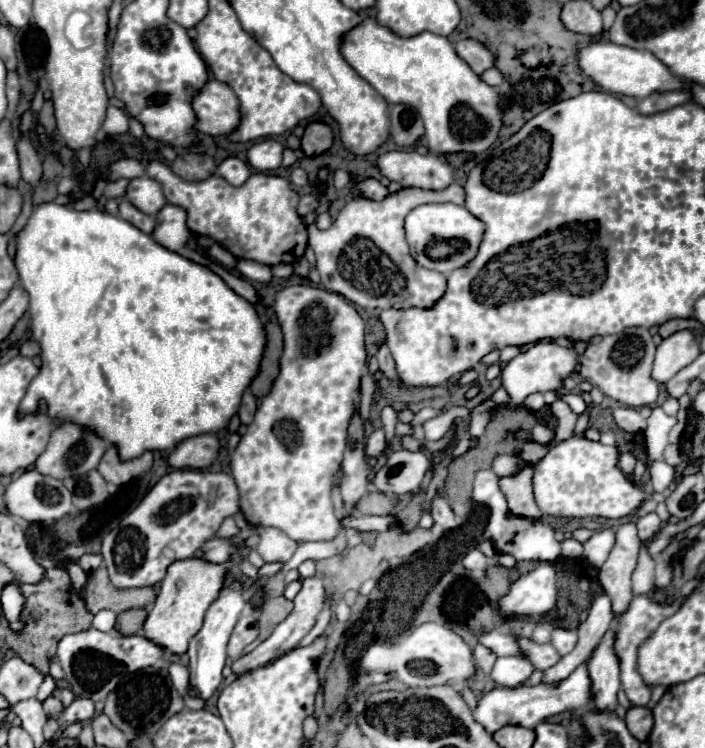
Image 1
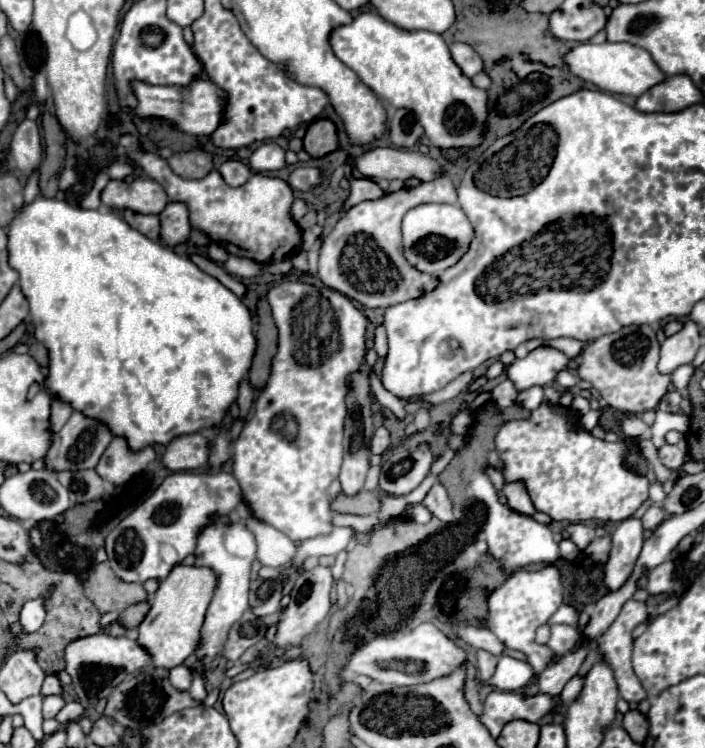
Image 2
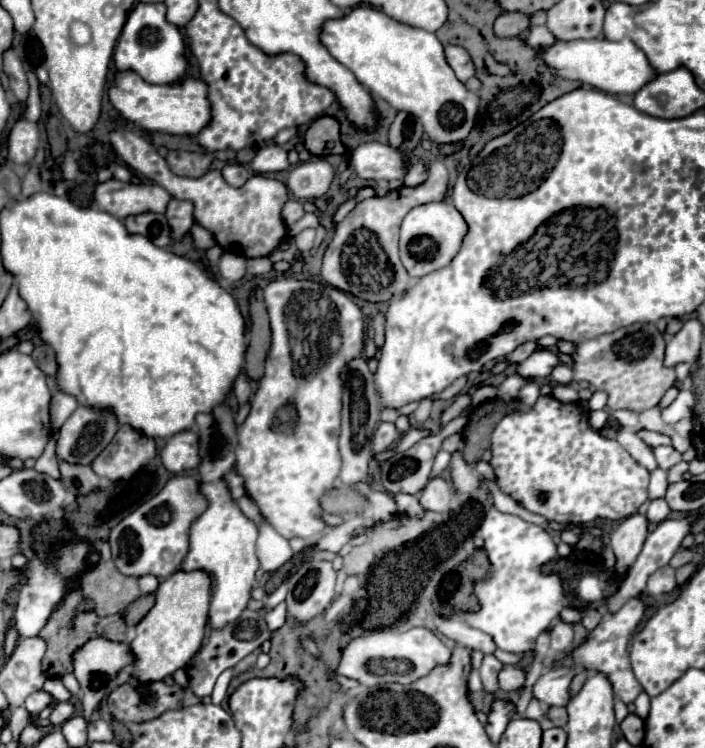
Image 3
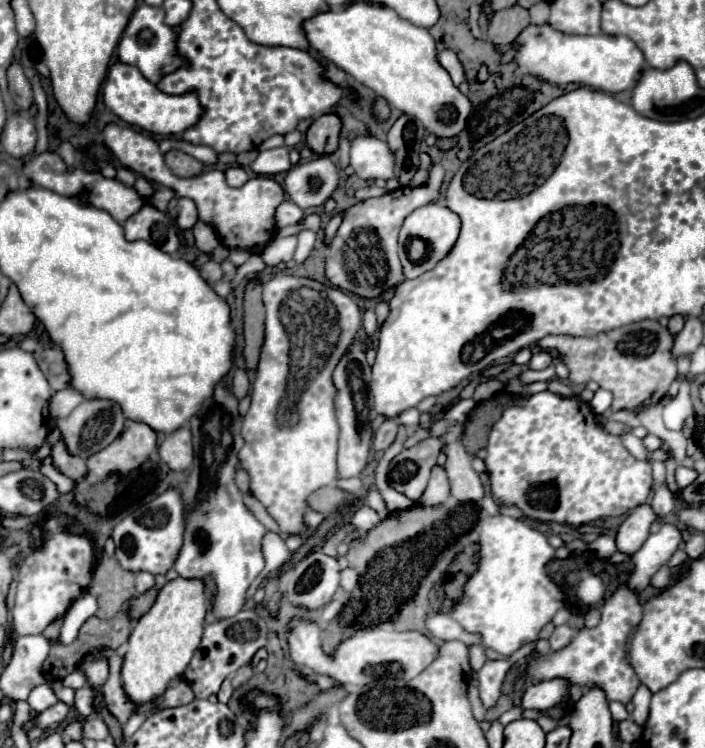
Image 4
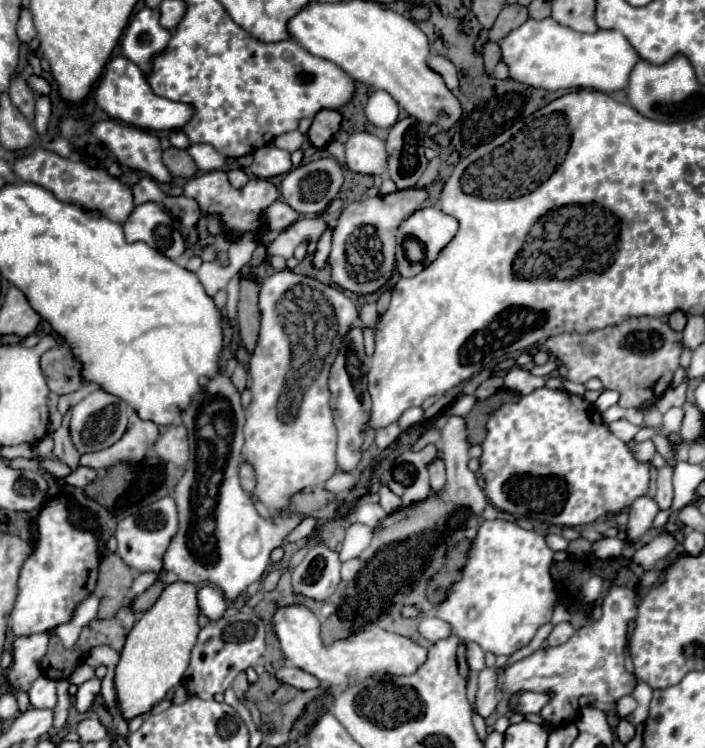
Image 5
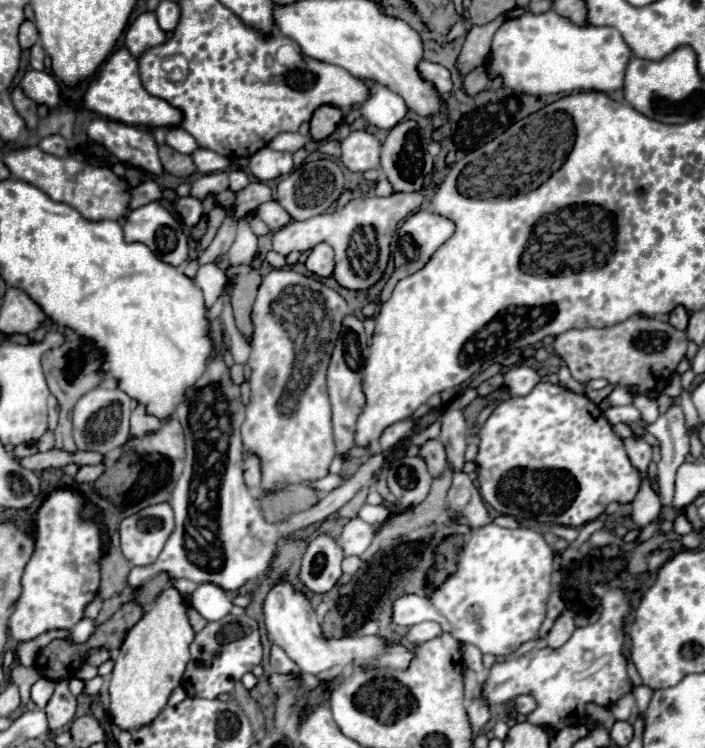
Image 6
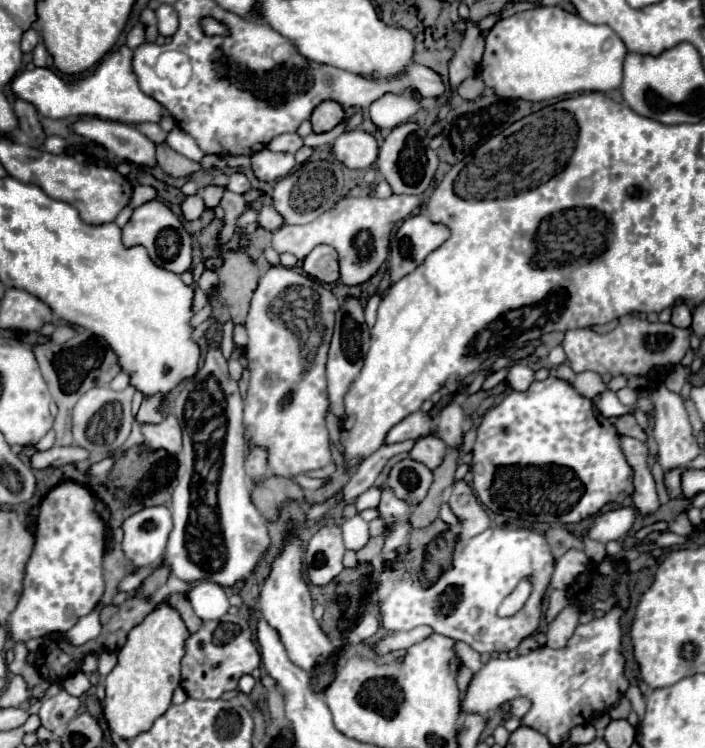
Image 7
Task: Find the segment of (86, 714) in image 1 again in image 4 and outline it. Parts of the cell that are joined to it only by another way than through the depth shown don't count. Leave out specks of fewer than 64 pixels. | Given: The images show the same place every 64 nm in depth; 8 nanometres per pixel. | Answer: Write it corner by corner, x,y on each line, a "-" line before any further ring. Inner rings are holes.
58,702
58,704
54,704
52,708
40,712
40,716
38,716
36,720
30,720
30,722
26,724
26,728
32,726
32,724
38,724
40,728
48,728
48,726
52,726
52,724
62,724
62,722
68,718
68,712
70,712
70,706
64,704
64,702

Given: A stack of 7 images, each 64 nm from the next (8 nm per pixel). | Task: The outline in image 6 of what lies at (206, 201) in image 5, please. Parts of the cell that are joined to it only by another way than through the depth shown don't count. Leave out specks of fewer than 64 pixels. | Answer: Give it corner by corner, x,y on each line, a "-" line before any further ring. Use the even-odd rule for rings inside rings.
212,172
212,174
204,174
194,180
194,184
190,186
190,196
204,200
206,196
210,196
210,194
218,196
224,190
228,190
228,174
226,172
-
250,182
244,190
236,192
236,202
232,204
232,214
234,214
234,218
244,218
250,212
254,212
260,204
264,204
272,198
274,198
274,192
268,184

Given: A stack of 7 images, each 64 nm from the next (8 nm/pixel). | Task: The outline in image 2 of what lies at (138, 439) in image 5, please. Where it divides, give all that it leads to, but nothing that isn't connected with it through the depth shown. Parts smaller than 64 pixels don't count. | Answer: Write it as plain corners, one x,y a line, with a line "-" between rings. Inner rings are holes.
112,438
108,450
102,454
96,472
112,482
112,484
124,484
138,472
142,472
152,460
154,460
152,446
146,446
142,452
132,452
124,438

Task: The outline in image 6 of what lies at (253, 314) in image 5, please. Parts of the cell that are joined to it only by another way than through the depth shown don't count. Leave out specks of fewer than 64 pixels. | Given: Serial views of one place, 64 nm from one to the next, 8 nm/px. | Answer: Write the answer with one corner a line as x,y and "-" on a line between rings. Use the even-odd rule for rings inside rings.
236,266
226,270
228,276
232,278
230,282
230,294
232,294
232,308
234,308
234,318
240,334
244,336
246,342
252,338
252,302
256,300
256,290
262,282
262,276
250,268
250,266

